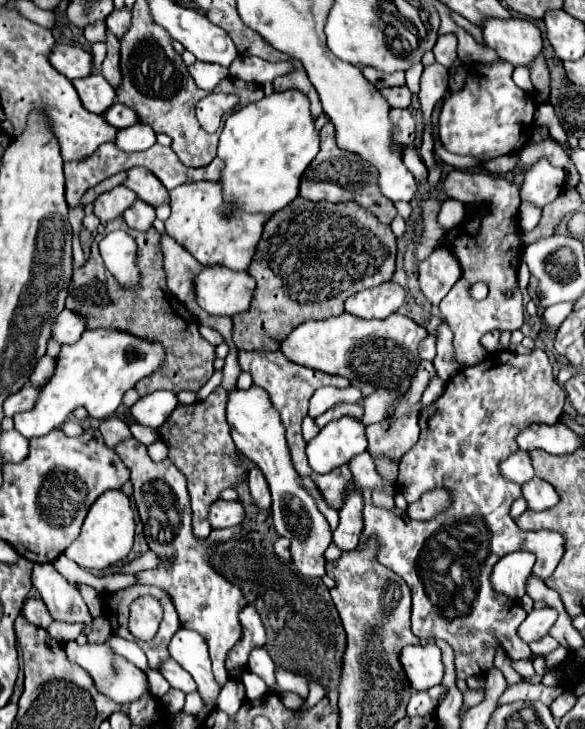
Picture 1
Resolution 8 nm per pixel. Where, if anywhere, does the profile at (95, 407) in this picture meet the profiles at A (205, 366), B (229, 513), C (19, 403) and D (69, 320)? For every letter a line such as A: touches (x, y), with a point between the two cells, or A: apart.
A: touches (140, 339)
B: apart
C: touches (32, 408)
D: touches (75, 341)

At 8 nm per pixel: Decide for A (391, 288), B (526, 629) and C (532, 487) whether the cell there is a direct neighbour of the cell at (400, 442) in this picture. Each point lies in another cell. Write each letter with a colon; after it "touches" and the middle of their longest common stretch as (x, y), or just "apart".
A: apart
B: apart
C: apart

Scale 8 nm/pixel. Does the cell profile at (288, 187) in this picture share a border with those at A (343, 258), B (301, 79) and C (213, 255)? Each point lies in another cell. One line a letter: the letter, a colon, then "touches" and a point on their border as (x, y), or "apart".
A: touches (285, 207)
B: touches (303, 94)
C: touches (237, 207)

